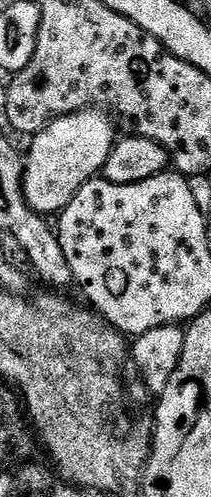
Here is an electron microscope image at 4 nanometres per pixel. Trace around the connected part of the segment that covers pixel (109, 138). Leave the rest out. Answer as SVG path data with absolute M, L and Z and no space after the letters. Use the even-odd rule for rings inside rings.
M88 108L53 120L40 134L30 139L31 147L27 154L25 150L23 195L37 213L58 215L69 200L77 196L79 189L102 171L117 141L114 125L116 123L110 113L99 108Z

